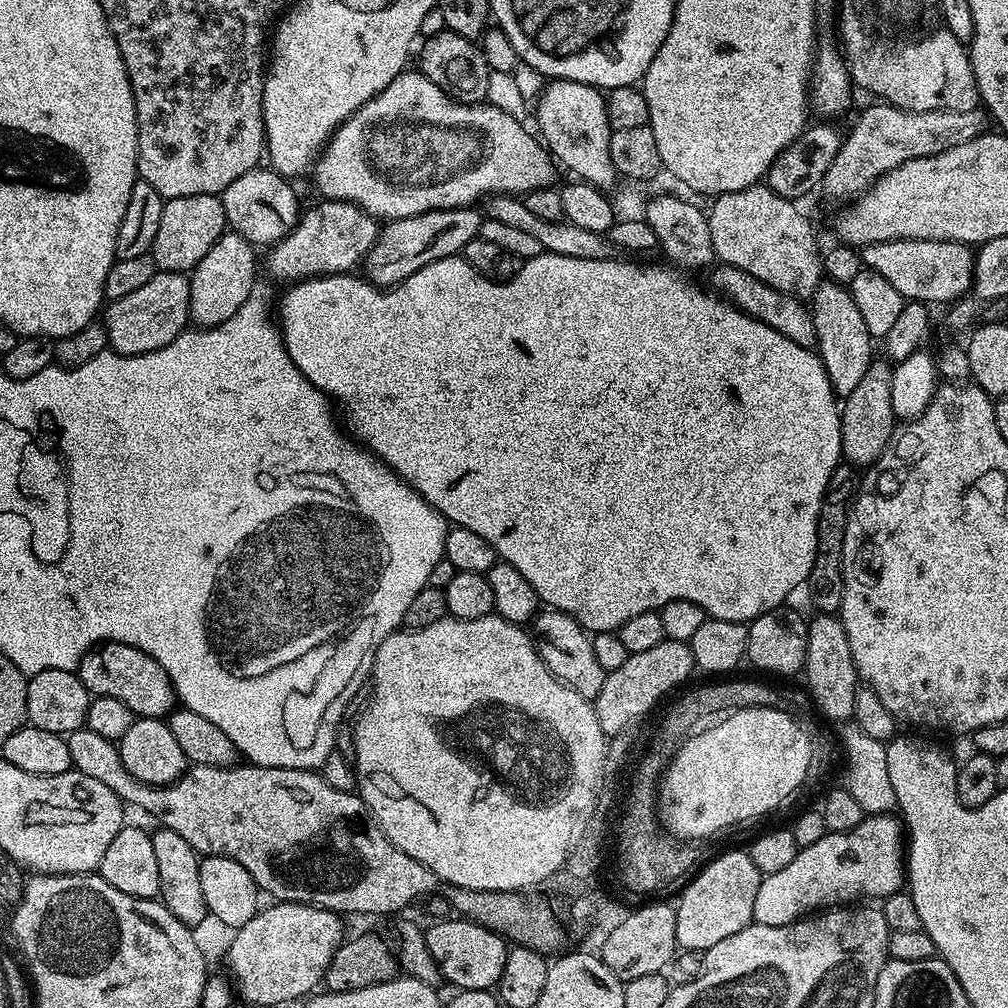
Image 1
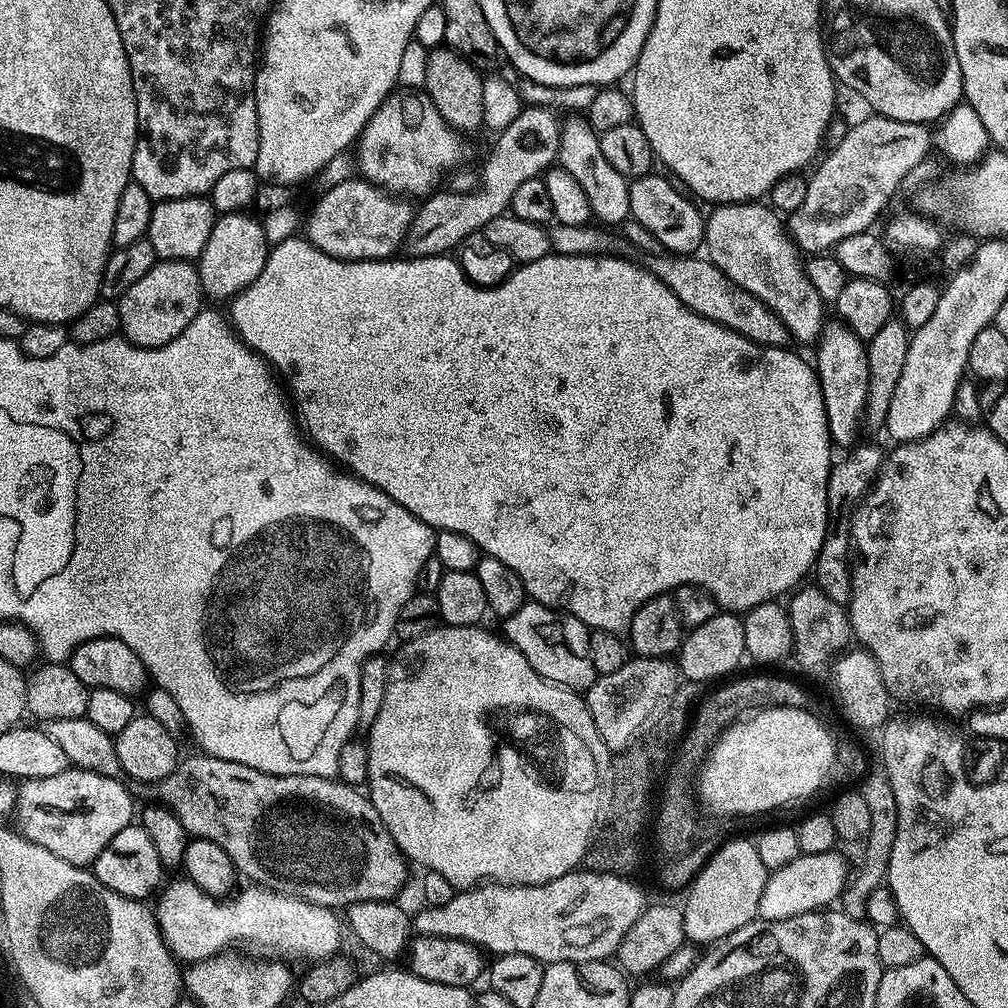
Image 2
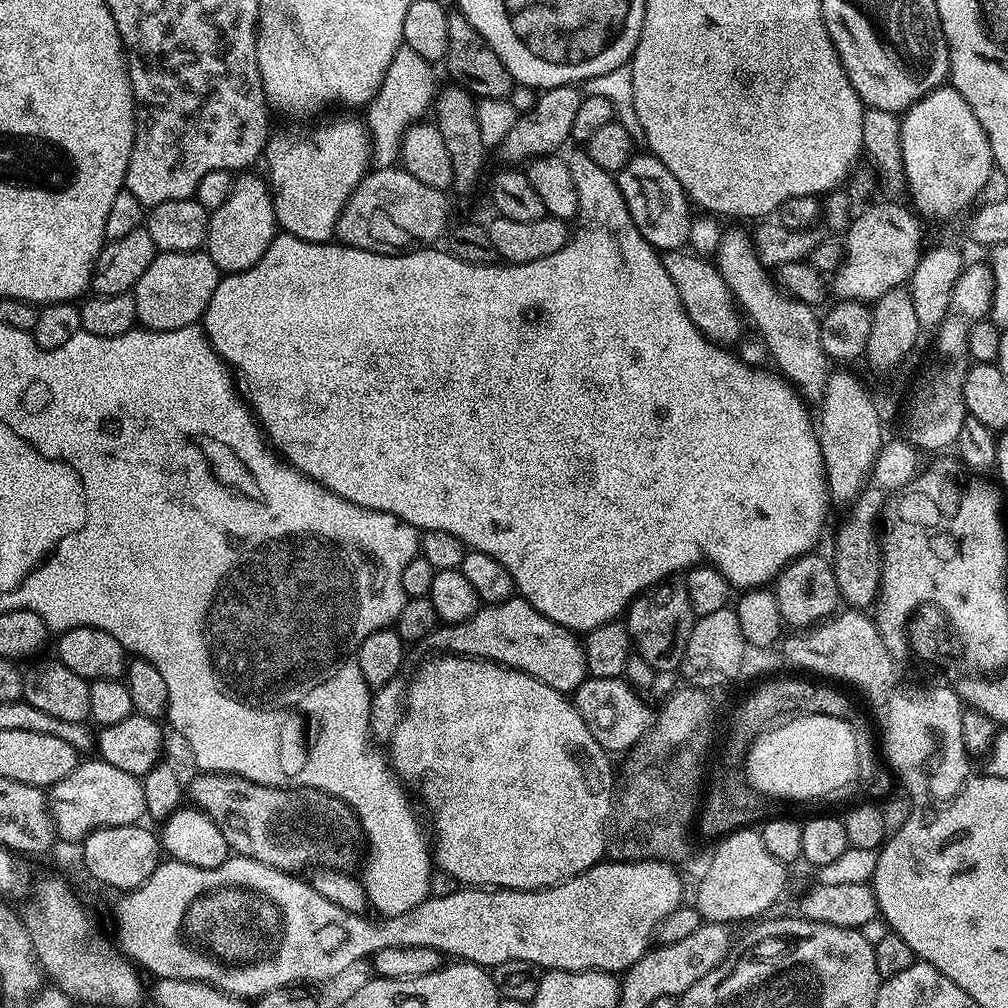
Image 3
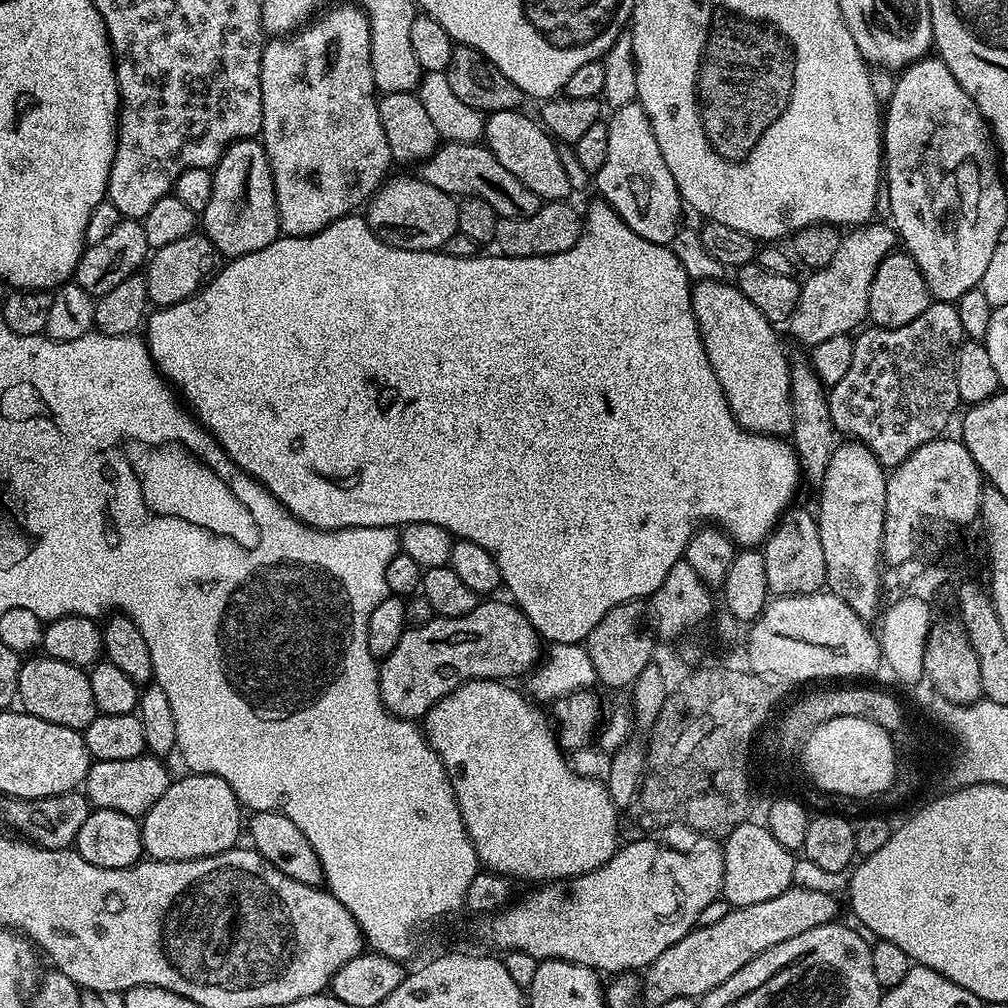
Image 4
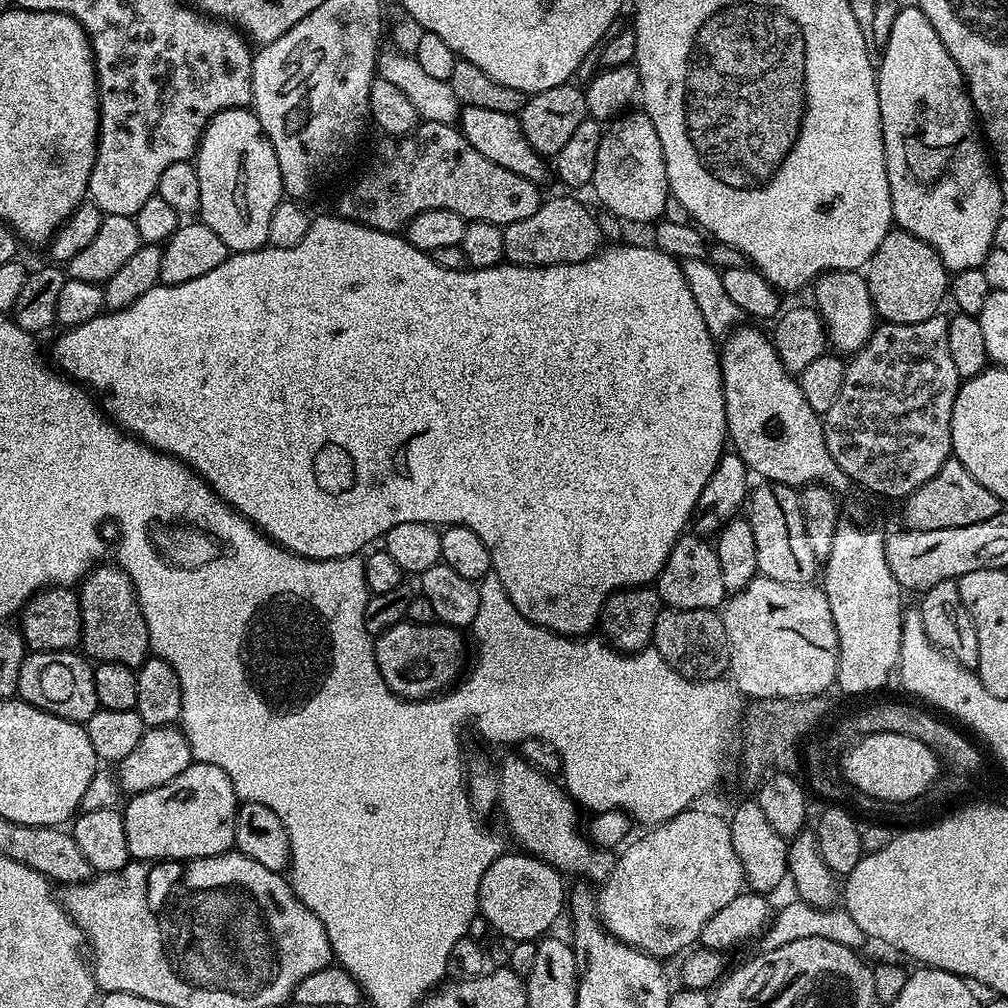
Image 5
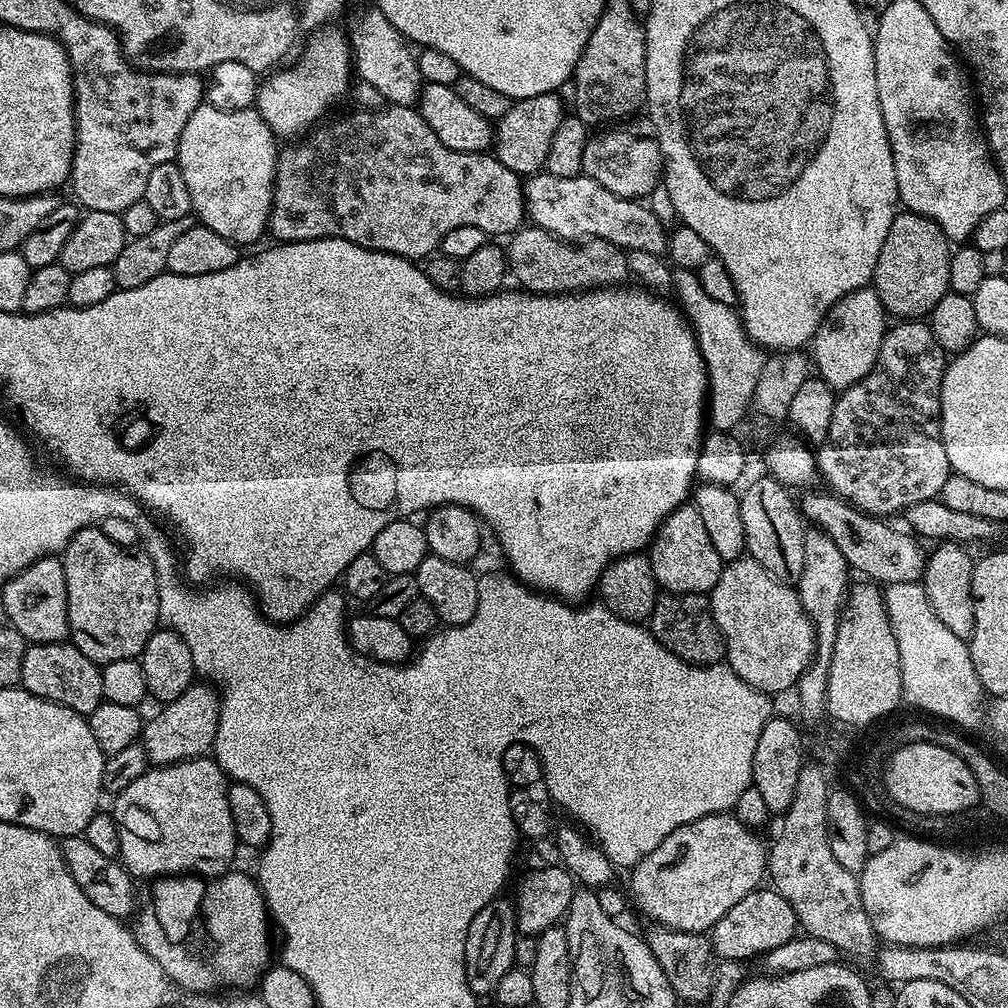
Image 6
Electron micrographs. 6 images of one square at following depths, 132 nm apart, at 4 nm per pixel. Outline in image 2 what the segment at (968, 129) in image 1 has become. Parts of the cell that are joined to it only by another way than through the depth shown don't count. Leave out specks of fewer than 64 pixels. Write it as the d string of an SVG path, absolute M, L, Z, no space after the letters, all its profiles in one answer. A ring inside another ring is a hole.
M875 114L868 116L856 123L843 136L834 150L819 161L820 166L807 179L805 201L802 202L799 210L789 213L787 217L787 233L797 249L803 253L824 254L831 251L842 238L869 231L895 192L901 189L905 176L920 166L929 155L928 150L932 148L932 134L925 125L898 122L896 119L888 119Z

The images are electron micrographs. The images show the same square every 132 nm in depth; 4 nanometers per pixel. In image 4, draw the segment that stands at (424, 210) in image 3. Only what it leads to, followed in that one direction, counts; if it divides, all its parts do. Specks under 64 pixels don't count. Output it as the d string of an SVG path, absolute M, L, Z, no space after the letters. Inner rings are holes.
M400 176L397 180L385 179L367 201L366 219L372 231L395 248L430 252L443 249L446 238L456 232L458 226L457 197L438 190L413 176Z

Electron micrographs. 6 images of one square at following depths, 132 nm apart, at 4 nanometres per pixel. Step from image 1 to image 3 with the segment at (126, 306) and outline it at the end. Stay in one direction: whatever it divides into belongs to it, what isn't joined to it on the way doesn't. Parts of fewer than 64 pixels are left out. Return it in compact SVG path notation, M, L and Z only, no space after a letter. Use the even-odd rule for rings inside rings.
M207 251L160 252L150 266L146 266L146 274L138 278L132 292L139 327L155 332L173 332L191 324L199 325L221 279L220 267L208 257Z

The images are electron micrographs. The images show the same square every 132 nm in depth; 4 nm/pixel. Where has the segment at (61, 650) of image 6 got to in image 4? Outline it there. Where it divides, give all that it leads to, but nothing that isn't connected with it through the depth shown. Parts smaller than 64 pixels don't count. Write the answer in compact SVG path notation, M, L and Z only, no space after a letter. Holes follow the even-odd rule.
M43 654L33 655L21 663L16 695L23 711L58 726L82 730L98 714L88 672L78 666L70 666L70 662L58 662Z

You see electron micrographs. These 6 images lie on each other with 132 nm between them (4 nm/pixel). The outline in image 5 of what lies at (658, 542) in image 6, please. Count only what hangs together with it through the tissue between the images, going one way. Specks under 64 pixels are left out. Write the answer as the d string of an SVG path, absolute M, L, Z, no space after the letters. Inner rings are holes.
M685 534L677 540L670 550L670 558L666 558L666 566L662 566L654 587L661 601L667 607L682 610L719 609L725 603L726 593L722 582L722 566L718 566L718 554L707 539L696 534Z

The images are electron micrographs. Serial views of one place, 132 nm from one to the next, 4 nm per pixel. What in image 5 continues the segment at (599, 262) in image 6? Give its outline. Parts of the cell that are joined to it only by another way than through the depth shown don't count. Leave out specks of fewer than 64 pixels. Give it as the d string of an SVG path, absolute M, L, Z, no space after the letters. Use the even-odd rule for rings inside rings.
M575 195L556 196L553 200L545 199L530 214L530 218L522 218L522 222L503 225L504 230L504 260L510 264L521 264L527 268L541 268L542 266L554 266L555 264L577 264L583 260L589 260L596 255L602 247L602 237L598 228L595 215L584 204L575 200Z

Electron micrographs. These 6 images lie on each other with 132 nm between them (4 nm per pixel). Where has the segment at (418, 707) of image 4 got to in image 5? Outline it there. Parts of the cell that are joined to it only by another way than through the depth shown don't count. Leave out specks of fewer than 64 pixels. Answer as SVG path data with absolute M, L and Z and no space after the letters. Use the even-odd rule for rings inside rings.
M401 622L375 637L376 665L386 686L390 686L390 690L397 696L405 700L427 700L430 696L438 696L451 689L465 671L464 636L463 631L439 622Z

